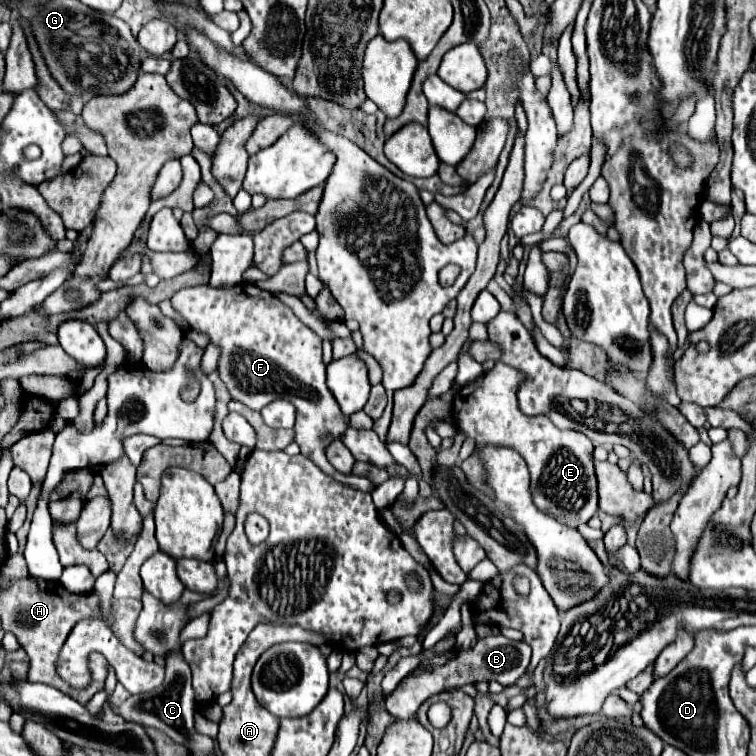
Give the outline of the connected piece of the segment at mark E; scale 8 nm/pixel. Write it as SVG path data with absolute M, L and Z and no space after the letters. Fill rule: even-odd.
M496 362L490 372L484 372L482 378L458 390L452 404L452 418L468 438L476 442L476 450L462 462L462 470L468 482L487 496L493 497L493 491L482 474L480 450L482 446L508 446L520 452L526 460L532 480L532 502L538 510L562 522L568 528L578 528L588 522L598 510L596 494L596 476L592 466L592 442L574 430L558 430L548 418L536 416L528 418L518 410L516 386L524 374L518 370Z

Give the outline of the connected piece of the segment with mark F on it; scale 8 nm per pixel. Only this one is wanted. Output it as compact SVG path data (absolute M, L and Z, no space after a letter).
M242 282L230 288L212 288L210 284L204 284L204 286L192 286L192 288L178 290L172 296L172 306L188 322L190 330L210 336L210 344L220 348L218 374L220 374L220 380L226 384L232 400L238 400L252 410L262 410L272 400L286 398L288 402L296 406L294 442L300 446L300 452L306 458L310 458L322 472L334 476L338 482L364 490L364 492L372 490L372 484L368 478L356 476L356 474L340 474L338 470L334 470L334 466L324 456L324 446L332 442L334 438L338 438L340 430L344 428L344 416L340 414L340 406L332 402L332 394L328 394L326 364L322 360L322 338L314 334L308 326L304 326L286 304L282 304L268 290L262 290L256 284Z

